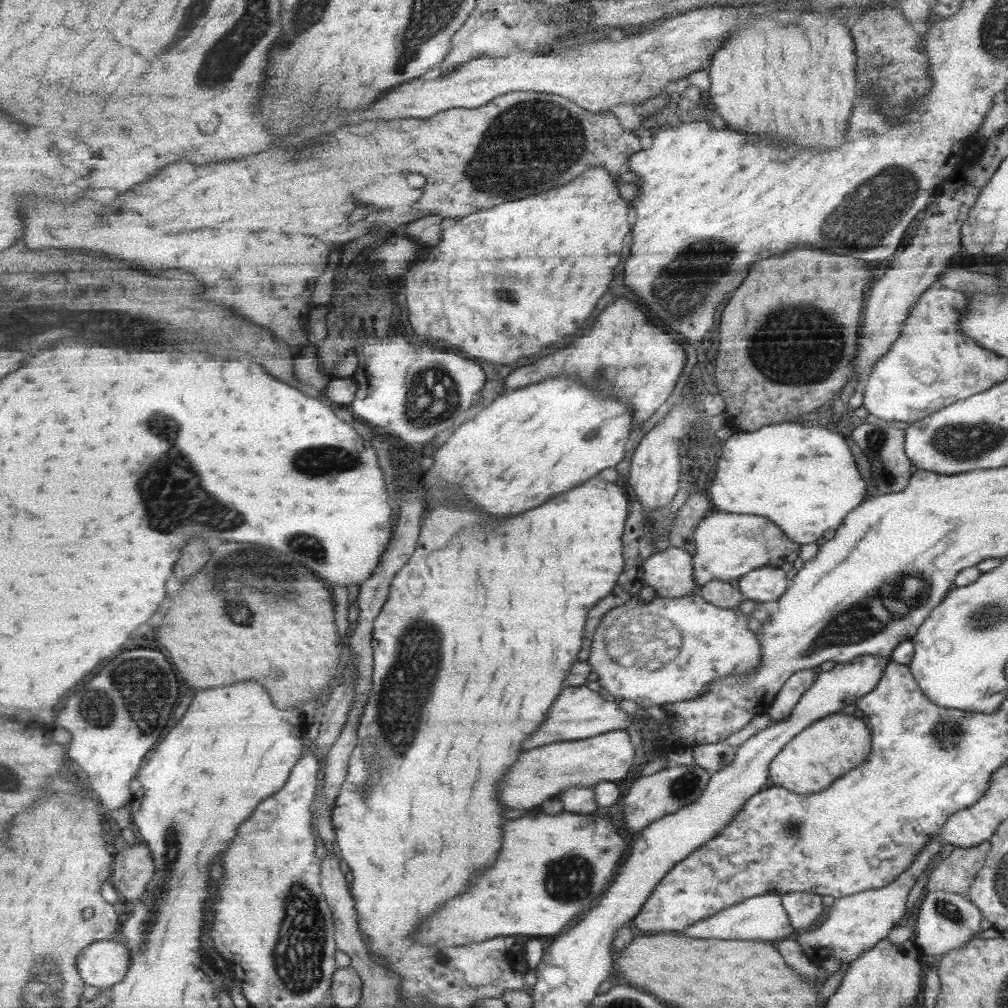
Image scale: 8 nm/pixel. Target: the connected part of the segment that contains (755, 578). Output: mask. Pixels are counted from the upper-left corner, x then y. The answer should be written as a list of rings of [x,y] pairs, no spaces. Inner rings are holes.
[[[760,567],[738,578],[738,589],[744,600],[771,602],[785,592],[788,587],[784,575],[785,568]]]

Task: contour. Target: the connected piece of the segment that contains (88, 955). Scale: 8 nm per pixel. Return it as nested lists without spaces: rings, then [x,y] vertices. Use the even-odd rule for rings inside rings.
[[[121,938],[103,940],[85,948],[77,964],[88,985],[109,990],[125,980],[132,965],[131,950]]]

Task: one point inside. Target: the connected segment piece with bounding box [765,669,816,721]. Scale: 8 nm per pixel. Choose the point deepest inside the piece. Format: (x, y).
(791, 690)

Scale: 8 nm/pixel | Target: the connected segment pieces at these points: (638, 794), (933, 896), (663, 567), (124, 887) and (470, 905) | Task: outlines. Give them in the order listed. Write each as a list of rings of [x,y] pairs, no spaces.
[[[693,763],[691,766],[668,767],[651,776],[635,779],[623,806],[626,826],[639,833],[656,820],[695,803],[701,798],[710,777],[709,772]]]
[[[934,890],[925,895],[919,906],[912,938],[920,954],[930,960],[950,950],[959,950],[968,940],[977,936],[980,918],[979,909],[967,897]]]
[[[670,545],[667,549],[657,551],[647,562],[644,562],[644,582],[654,588],[661,598],[681,598],[697,594],[698,584],[693,570],[694,556],[679,546]]]
[[[139,840],[115,854],[116,860],[110,882],[123,899],[140,900],[146,894],[146,886],[155,878],[152,850]]]
[[[539,809],[527,812],[523,818],[505,824],[503,852],[499,854],[495,866],[475,878],[467,894],[457,896],[453,902],[449,902],[413,936],[425,946],[459,946],[475,940],[481,942],[513,934],[531,938],[559,934],[577,916],[587,913],[604,895],[617,873],[617,858],[619,864],[622,864],[621,860],[626,856],[627,850],[630,850],[629,844],[609,818],[567,811],[554,815],[545,814]]]

